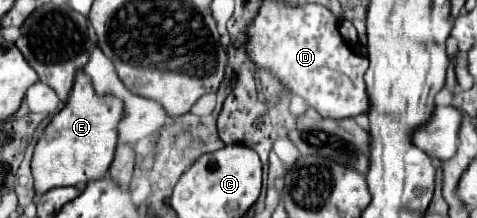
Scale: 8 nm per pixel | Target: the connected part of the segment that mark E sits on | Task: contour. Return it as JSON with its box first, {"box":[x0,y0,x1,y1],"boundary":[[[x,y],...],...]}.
{"box":[32,71,122,201],"boundary":[[[84,71],[76,75],[68,103],[46,125],[44,135],[38,139],[34,149],[32,177],[36,201],[54,187],[86,185],[88,181],[98,181],[106,175],[116,151],[116,127],[122,119],[122,109],[122,99],[114,95],[98,95]]]}

